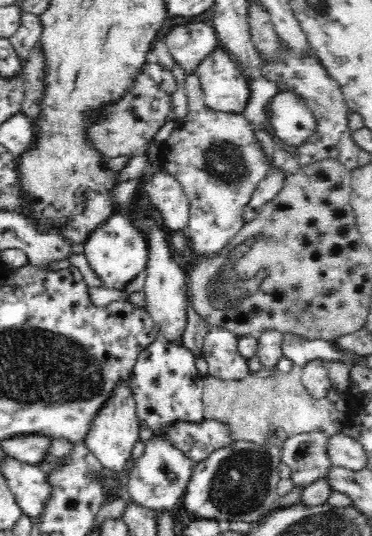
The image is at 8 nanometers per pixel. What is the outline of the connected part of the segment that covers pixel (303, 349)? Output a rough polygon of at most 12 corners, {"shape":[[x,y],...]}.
{"shape":[[283,333],[282,356],[302,367],[316,358],[343,362],[327,340]]}

